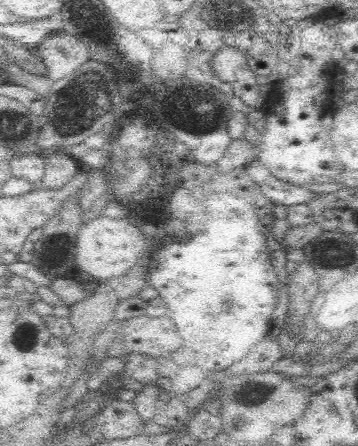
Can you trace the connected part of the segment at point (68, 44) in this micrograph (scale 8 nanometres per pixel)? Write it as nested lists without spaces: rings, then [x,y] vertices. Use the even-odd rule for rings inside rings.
[[[60,33],[40,45],[40,58],[46,68],[46,77],[52,81],[64,79],[89,60],[87,47],[75,37]]]

